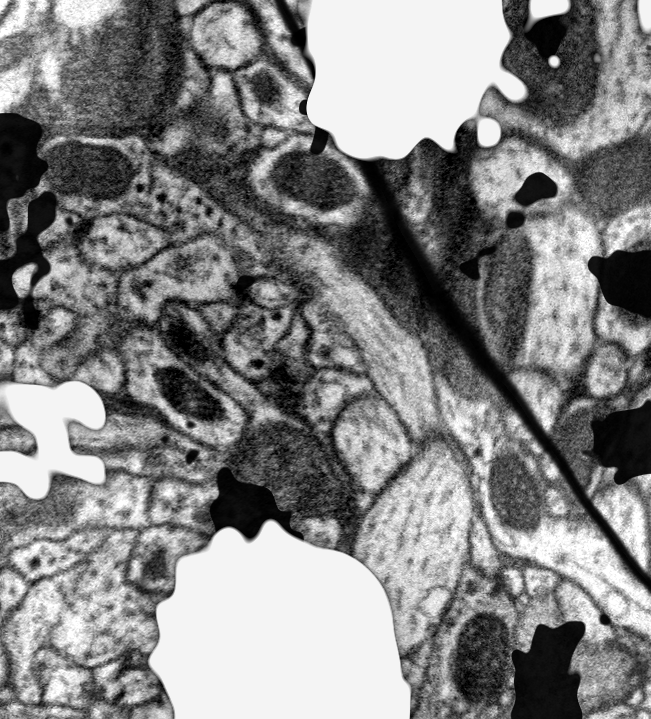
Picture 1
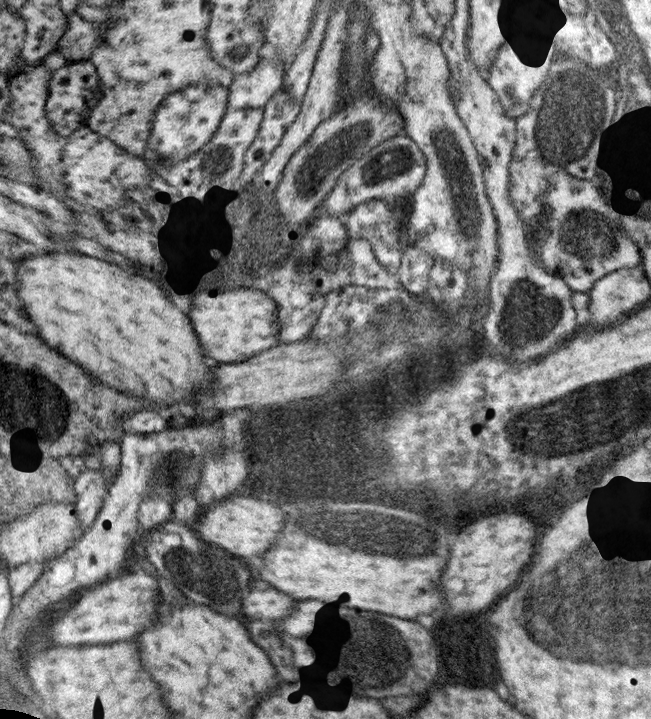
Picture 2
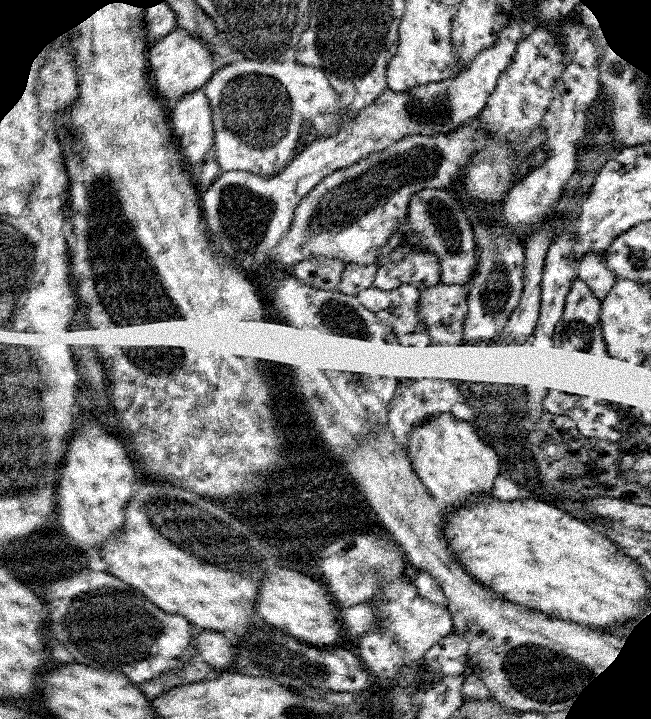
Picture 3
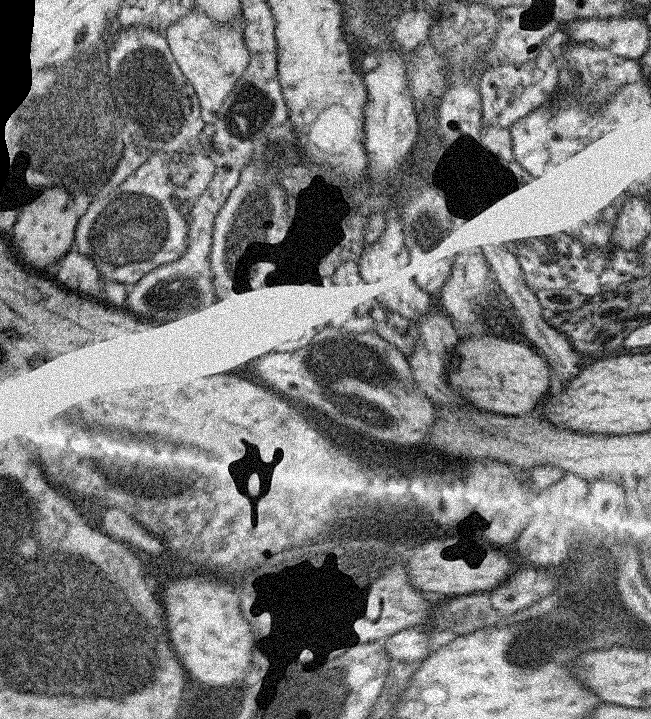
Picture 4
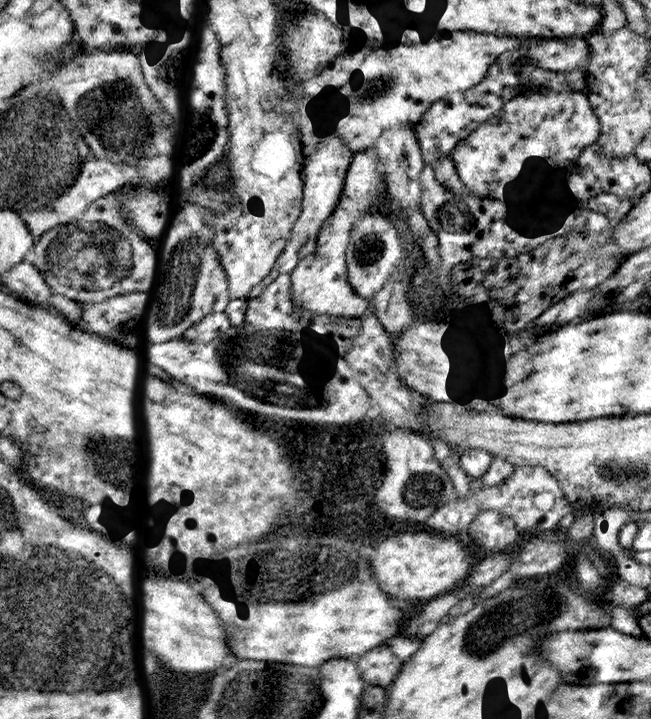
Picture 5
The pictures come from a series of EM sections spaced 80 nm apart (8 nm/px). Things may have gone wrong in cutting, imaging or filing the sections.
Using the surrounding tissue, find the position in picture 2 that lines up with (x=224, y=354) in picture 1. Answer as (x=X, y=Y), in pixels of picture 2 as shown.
(x=368, y=199)

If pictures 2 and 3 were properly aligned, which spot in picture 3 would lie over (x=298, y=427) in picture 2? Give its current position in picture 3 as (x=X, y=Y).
(x=320, y=487)

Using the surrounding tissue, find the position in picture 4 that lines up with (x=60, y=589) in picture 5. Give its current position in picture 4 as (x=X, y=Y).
(x=72, y=592)

